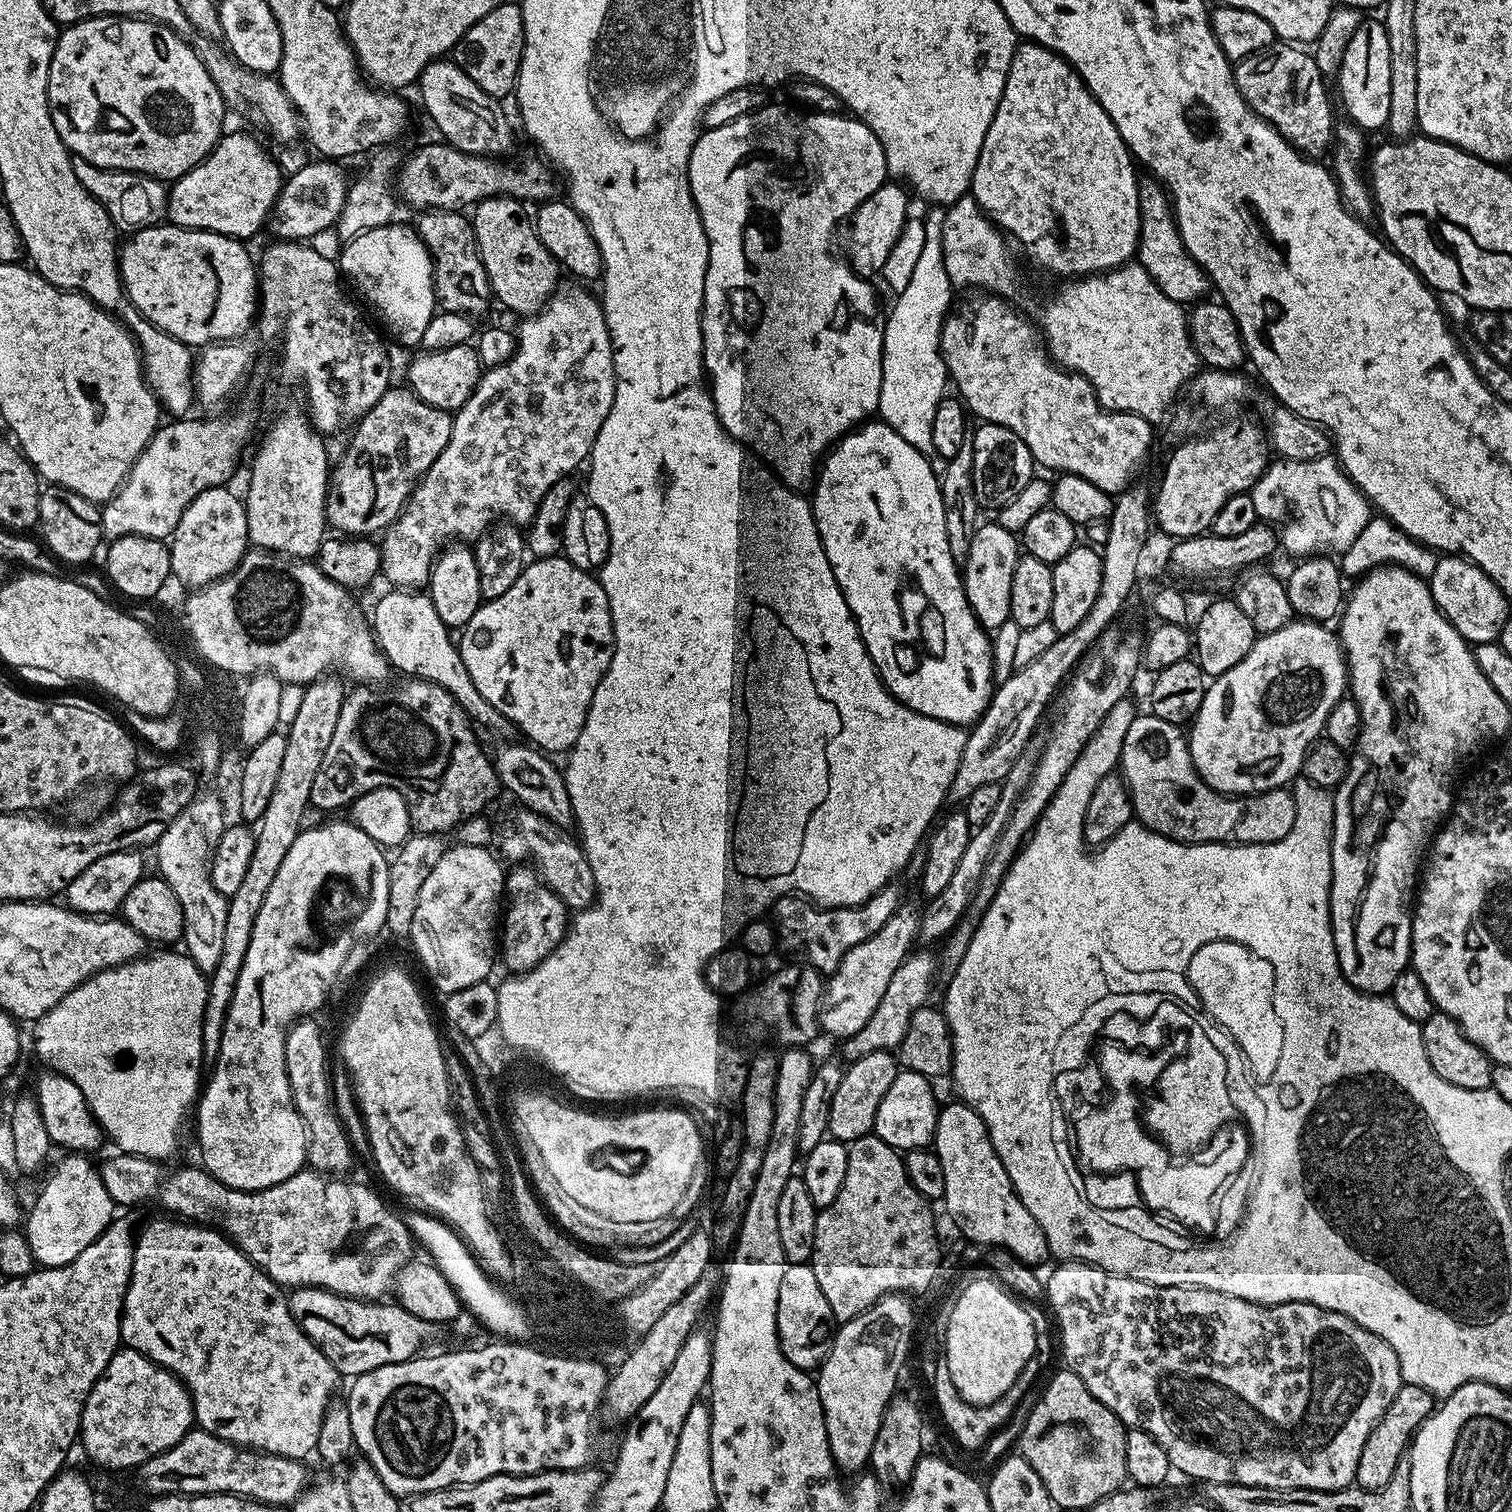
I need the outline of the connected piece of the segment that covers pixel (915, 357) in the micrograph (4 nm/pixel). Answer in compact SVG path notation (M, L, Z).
M943 207L932 208L924 220L924 245L916 252L904 289L897 294L892 309L887 309L882 342L879 419L898 430L914 450L929 458L936 456L934 414L938 414L938 406L946 399L944 387L950 384L948 367L940 353L940 331L954 304L954 289L950 274L946 274L946 258L942 252L944 214Z

